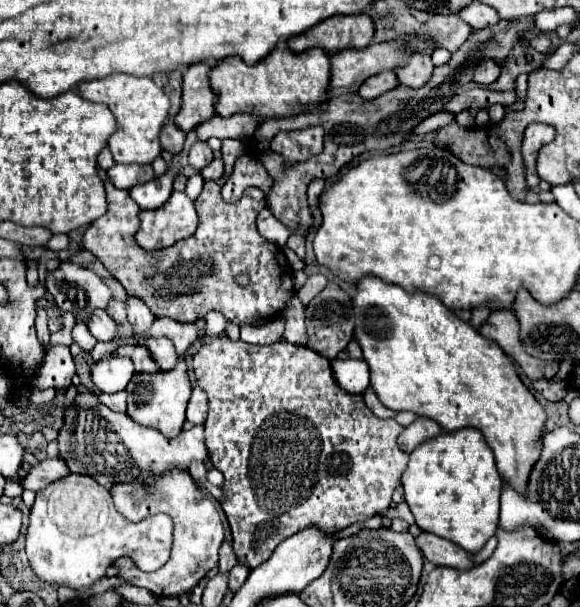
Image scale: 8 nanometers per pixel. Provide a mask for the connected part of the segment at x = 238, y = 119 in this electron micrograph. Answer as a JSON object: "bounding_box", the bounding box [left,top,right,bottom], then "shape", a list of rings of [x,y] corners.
{"bounding_box":[196,115,260,141],"shape":[[[214,115],[212,119],[200,123],[200,127],[196,127],[196,135],[200,141],[208,141],[210,137],[218,137],[218,139],[246,139],[254,133],[256,125],[260,121],[250,117],[250,115],[232,115],[232,117],[220,117]]]}

